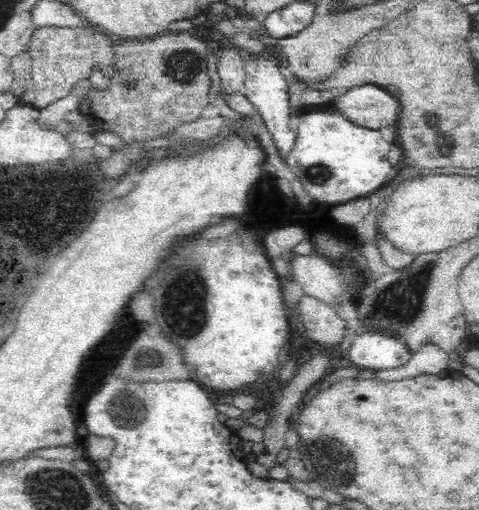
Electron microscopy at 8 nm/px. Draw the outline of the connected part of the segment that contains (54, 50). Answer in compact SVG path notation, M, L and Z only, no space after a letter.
M45 25L37 28L30 38L30 50L33 56L31 77L28 85L18 101L28 108L38 110L53 105L61 98L67 97L71 88L79 79L89 78L91 67L97 63L103 65L103 72L110 74L109 63L111 63L111 39L109 36L97 34L96 28L85 28L79 30L72 27L61 27L60 25Z

